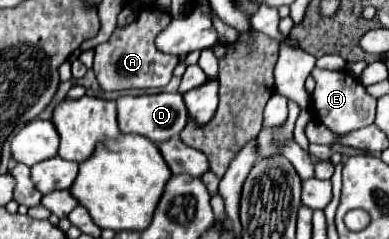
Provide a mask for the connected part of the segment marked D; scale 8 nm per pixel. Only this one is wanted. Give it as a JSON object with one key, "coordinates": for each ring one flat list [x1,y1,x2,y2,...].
{"coordinates":[[156,93,156,95,122,95,116,99,118,105,118,127,122,133,134,133,150,139,152,143,162,143,186,127,186,107,180,93]]}

